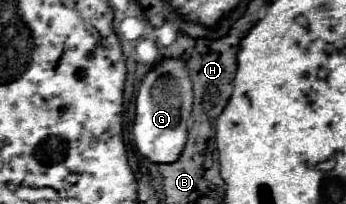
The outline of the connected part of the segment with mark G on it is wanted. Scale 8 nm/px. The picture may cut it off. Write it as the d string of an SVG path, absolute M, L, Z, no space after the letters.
M163 60L141 82L137 92L137 118L133 126L135 146L141 156L155 164L173 164L187 144L187 120L193 106L193 88L183 60Z

